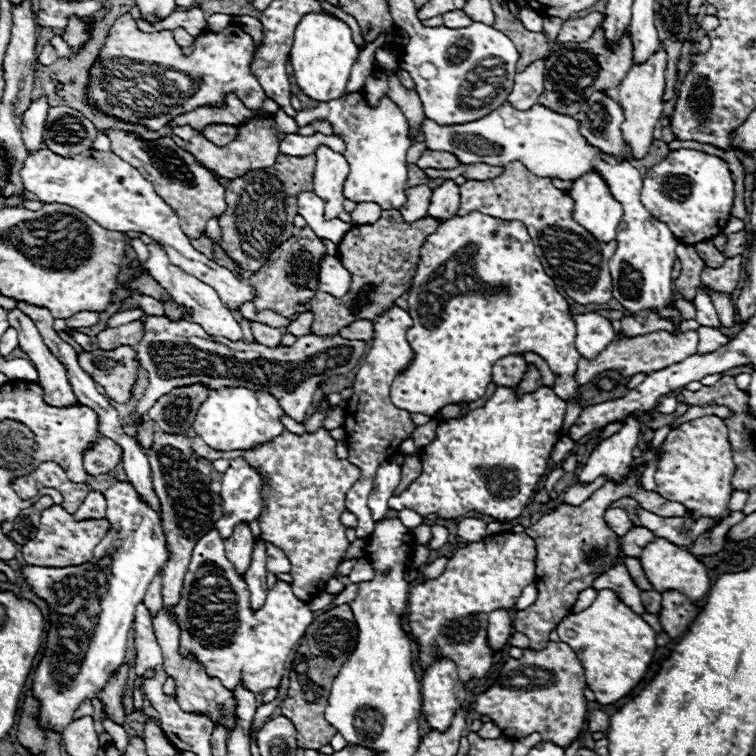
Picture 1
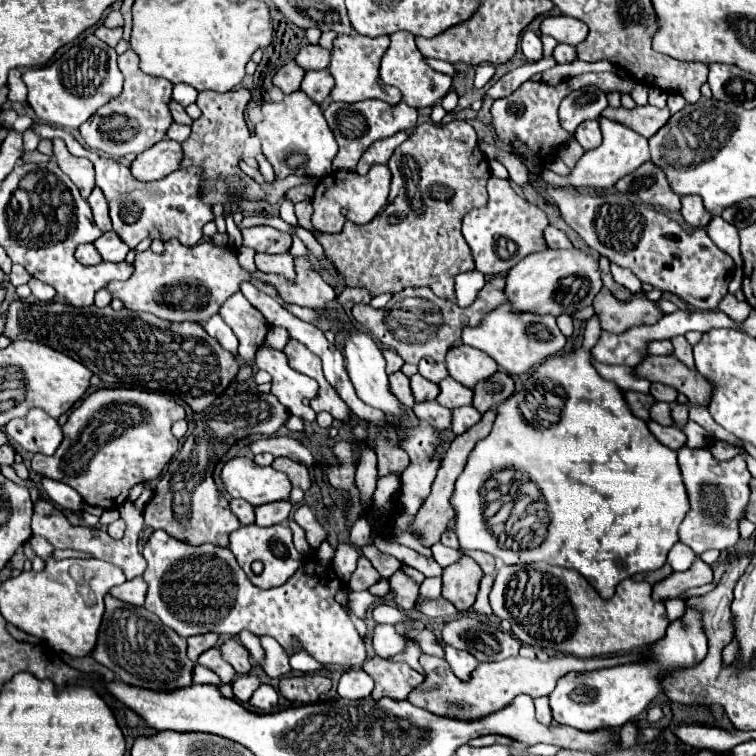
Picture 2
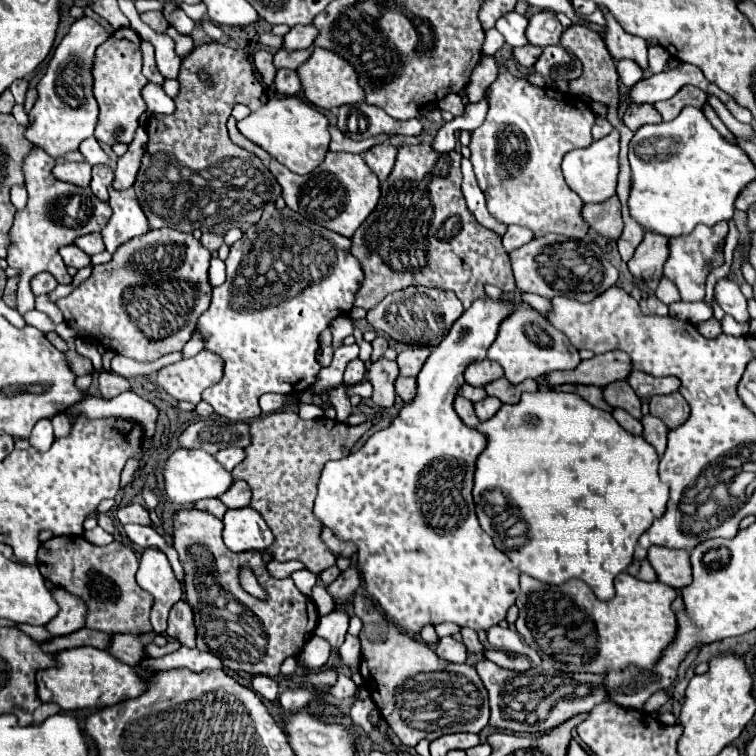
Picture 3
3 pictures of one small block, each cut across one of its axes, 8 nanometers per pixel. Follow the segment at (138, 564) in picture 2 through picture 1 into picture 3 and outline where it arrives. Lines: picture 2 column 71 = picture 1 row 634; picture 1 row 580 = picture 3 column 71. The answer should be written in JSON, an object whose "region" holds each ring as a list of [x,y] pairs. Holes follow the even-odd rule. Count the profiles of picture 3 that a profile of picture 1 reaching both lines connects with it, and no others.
{"region":[[[54,536],[38,548],[38,568],[44,578],[54,586],[68,590],[88,604],[86,626],[102,632],[122,634],[148,634],[152,632],[150,608],[152,596],[144,592],[136,582],[138,558],[132,548],[122,542],[108,546],[94,546],[82,536]]]}

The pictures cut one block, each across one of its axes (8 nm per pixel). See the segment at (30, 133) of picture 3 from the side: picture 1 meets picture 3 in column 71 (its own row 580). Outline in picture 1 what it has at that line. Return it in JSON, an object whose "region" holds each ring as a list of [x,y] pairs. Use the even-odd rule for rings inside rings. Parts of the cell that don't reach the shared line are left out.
{"region":[[[114,482],[104,492],[104,496],[108,502],[106,520],[110,522],[110,530],[106,532],[104,540],[100,540],[100,544],[94,548],[94,556],[88,564],[70,566],[68,580],[64,576],[66,568],[24,568],[26,580],[32,584],[34,592],[48,602],[52,612],[44,656],[36,666],[32,678],[32,694],[40,704],[38,726],[48,728],[56,734],[62,734],[64,726],[68,726],[74,720],[74,710],[86,698],[98,698],[98,692],[106,686],[112,672],[122,664],[126,652],[126,638],[134,624],[134,608],[144,600],[152,578],[162,570],[162,566],[170,558],[158,512],[152,510],[146,502],[142,502],[140,494],[134,490],[130,482]]]}

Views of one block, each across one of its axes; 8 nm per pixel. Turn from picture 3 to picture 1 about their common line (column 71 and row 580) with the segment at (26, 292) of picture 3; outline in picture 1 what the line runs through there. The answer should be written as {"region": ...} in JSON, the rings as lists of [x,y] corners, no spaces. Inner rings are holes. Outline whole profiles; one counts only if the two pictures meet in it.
{"region":[[[216,530],[202,536],[194,546],[190,568],[184,576],[180,602],[174,606],[180,628],[180,654],[194,656],[196,662],[204,664],[208,676],[218,678],[228,690],[236,690],[242,682],[250,692],[262,692],[278,686],[288,654],[302,640],[314,616],[308,604],[298,600],[290,584],[282,580],[276,580],[274,588],[268,590],[260,610],[250,608],[250,594],[236,596],[234,604],[232,594],[240,594],[240,582],[244,578],[228,560],[222,536]]]}

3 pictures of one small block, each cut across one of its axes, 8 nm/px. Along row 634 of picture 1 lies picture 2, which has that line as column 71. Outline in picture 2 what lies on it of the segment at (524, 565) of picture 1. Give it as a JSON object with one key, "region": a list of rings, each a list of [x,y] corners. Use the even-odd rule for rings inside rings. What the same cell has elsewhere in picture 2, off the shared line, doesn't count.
{"region":[[[100,388],[88,394],[78,408],[68,416],[68,422],[62,426],[64,440],[54,456],[34,456],[32,470],[38,470],[40,476],[64,482],[72,486],[86,504],[100,506],[104,510],[120,508],[130,494],[130,488],[140,482],[150,482],[160,476],[162,468],[178,452],[178,438],[170,432],[176,420],[186,418],[186,410],[176,400],[170,400],[162,394],[132,390],[132,388]]]}

